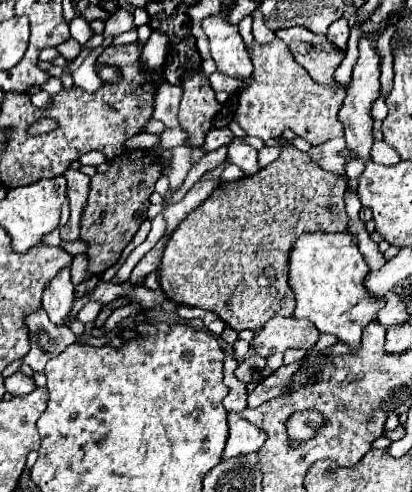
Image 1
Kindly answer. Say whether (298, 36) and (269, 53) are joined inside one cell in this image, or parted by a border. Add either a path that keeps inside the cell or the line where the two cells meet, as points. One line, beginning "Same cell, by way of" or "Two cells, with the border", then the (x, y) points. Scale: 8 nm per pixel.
Two cells, with the border (277, 37), (288, 45), (294, 60), (307, 70), (307, 73), (310, 74), (314, 82), (337, 90)

